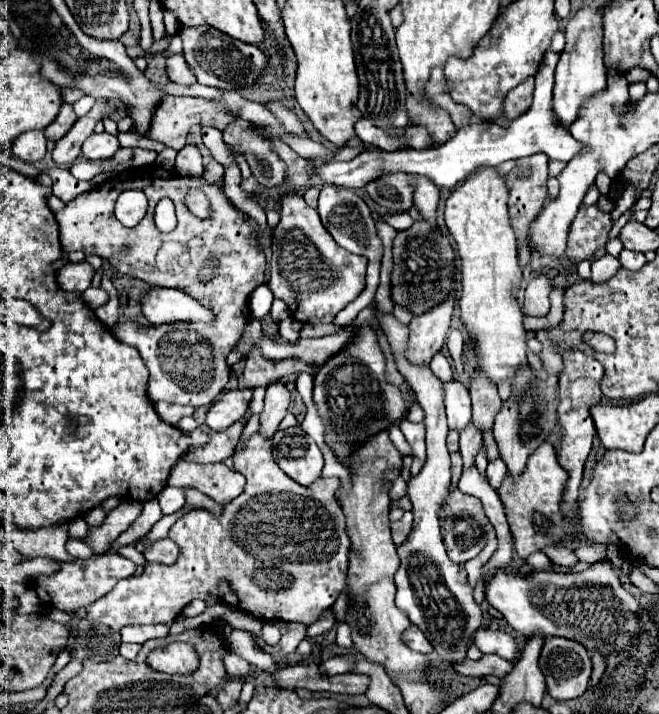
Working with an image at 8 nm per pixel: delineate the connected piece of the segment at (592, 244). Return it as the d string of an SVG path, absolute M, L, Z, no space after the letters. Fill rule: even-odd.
M584 206L578 210L574 222L570 224L568 250L564 258L574 262L590 258L598 248L602 248L608 240L608 232L612 228L612 218L608 212L600 212L596 206Z

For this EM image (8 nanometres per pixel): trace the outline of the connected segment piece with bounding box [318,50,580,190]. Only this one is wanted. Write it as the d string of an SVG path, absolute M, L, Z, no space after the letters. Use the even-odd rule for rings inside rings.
M546 50L540 70L536 74L536 86L534 86L534 98L530 108L514 118L506 128L496 122L480 122L464 126L452 136L446 144L430 150L410 150L410 152L384 152L384 150L364 150L350 162L328 162L318 168L318 176L336 186L344 188L362 188L372 180L374 176L380 176L382 172L406 172L406 174L424 174L434 180L440 188L454 188L458 186L474 168L478 166L498 166L504 160L510 158L522 158L530 156L534 152L548 154L550 160L562 160L568 162L574 152L578 152L580 144L572 138L570 132L566 132L562 126L556 124L556 118L552 114L552 86L554 86L554 68L560 60L560 52Z

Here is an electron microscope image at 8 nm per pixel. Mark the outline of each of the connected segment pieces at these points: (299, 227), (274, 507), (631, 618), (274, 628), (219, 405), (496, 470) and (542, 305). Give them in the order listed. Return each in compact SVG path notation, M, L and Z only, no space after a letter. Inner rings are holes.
M282 196L282 212L280 224L274 228L272 240L272 258L270 258L270 280L268 288L274 298L286 300L292 316L300 322L332 322L334 316L346 308L356 296L364 290L364 274L368 260L364 256L356 256L338 248L330 234L320 222L320 216L314 208L306 206L302 196ZM294 288L320 288L306 290L296 296L297 309L294 311ZM303 311L308 314L303 316Z
M260 434L248 438L244 448L242 442L238 444L234 452L234 470L242 472L248 482L244 492L224 506L222 518L214 518L210 512L198 508L178 518L168 534L180 546L176 564L148 564L140 576L120 580L108 594L86 608L86 620L90 626L106 624L110 630L120 632L124 626L172 624L188 602L194 598L204 600L206 596L220 598L260 620L302 622L306 626L314 624L326 610L330 610L338 594L346 588L350 552L344 514L334 498L340 488L340 478L318 478L308 488L296 484L278 468L270 452L270 440Z
M596 562L592 568L584 570L582 574L572 574L572 572L532 572L528 576L516 576L514 570L498 570L490 582L484 586L486 600L490 602L492 608L500 610L506 622L526 638L530 636L560 636L574 640L582 644L590 654L598 652L600 656L608 658L614 652L624 652L626 642L634 642L642 634L642 622L640 622L640 612L642 606L640 602L620 584L618 572L606 564L606 562Z
M263 622L262 636L268 645L277 644L280 640L282 624L280 622Z
M250 390L224 392L218 398L218 402L214 402L210 412L206 414L206 424L210 428L214 428L214 430L228 428L230 424L238 422L246 414L250 400L252 400L252 392Z
M500 458L488 462L486 474L488 474L488 482L490 482L490 486L492 486L494 490L500 488L500 484L502 484L504 478L506 478L506 472L508 472L508 470L506 470L506 464L504 464Z
M542 272L534 276L524 292L524 316L546 316L550 310L550 292L552 280Z

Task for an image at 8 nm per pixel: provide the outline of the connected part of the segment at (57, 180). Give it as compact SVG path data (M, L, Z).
M54 166L54 168L44 168L40 170L40 174L48 174L52 178L52 186L54 186L54 196L58 196L62 202L70 202L72 198L76 198L78 194L86 192L92 188L92 184L88 182L80 182L76 180L70 170L62 168L62 166Z

